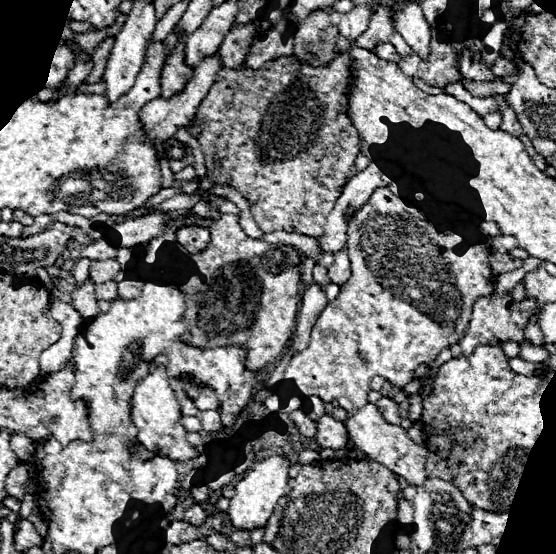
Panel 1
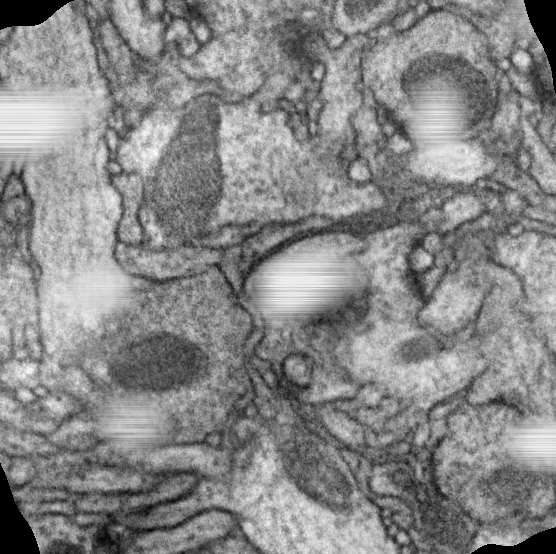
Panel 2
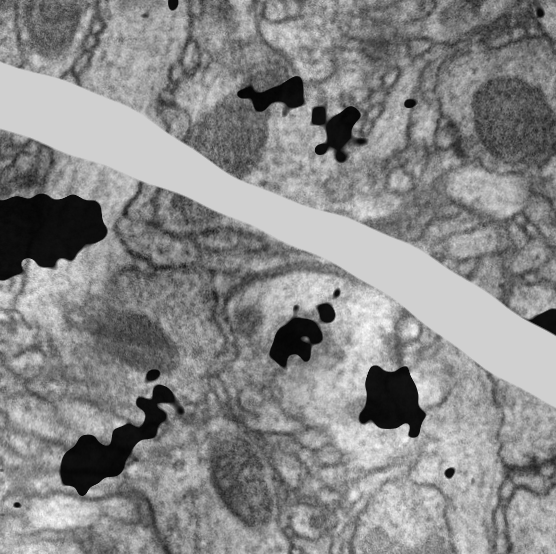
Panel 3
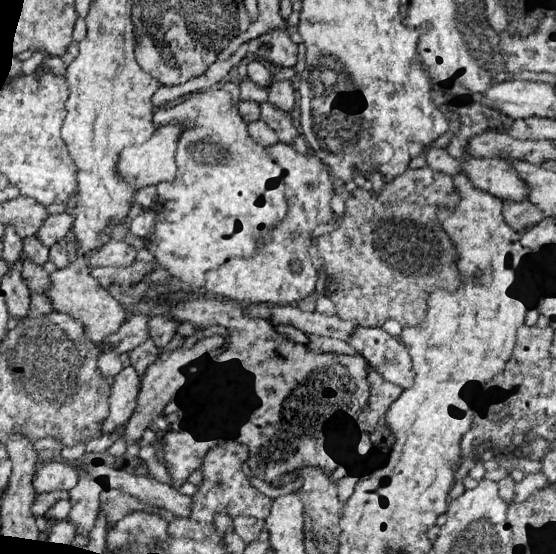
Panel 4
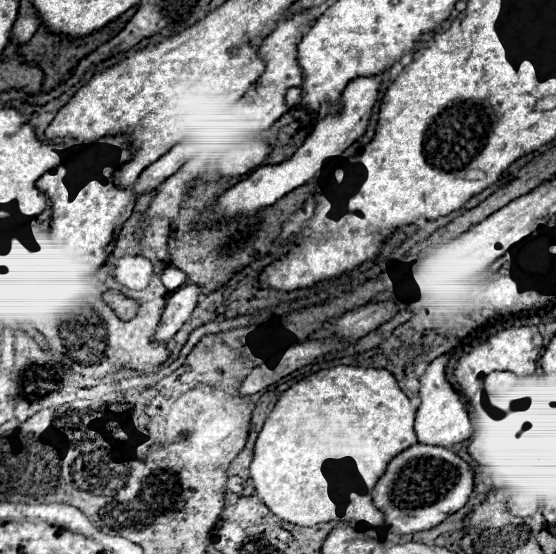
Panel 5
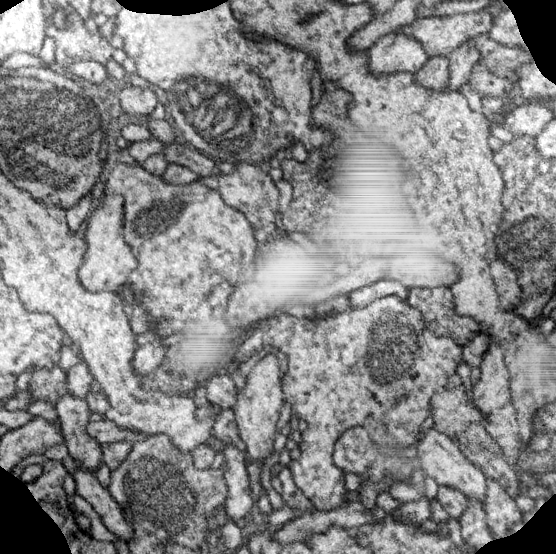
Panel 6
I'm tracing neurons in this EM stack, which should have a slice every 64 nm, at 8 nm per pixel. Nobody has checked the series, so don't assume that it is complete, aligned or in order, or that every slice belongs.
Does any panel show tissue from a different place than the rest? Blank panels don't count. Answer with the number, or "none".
5

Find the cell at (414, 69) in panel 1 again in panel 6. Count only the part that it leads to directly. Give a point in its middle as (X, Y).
(552, 212)

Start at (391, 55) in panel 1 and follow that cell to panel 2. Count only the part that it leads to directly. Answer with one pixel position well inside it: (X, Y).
(34, 344)

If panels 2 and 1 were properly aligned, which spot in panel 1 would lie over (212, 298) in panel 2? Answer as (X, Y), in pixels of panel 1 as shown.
(302, 212)

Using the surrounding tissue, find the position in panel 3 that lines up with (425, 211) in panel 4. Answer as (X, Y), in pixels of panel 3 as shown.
(135, 381)

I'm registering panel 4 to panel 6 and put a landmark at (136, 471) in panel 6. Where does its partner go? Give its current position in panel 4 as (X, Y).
(45, 336)

